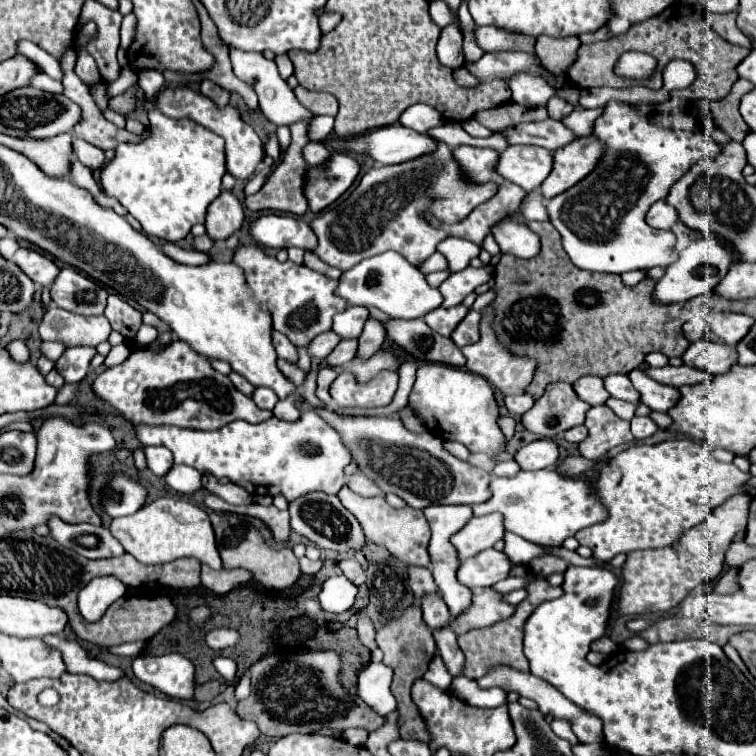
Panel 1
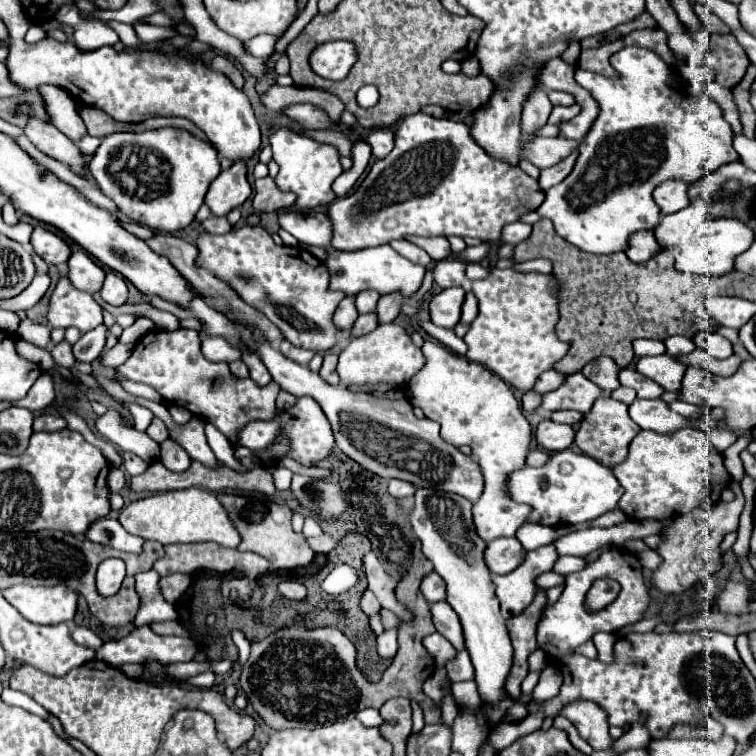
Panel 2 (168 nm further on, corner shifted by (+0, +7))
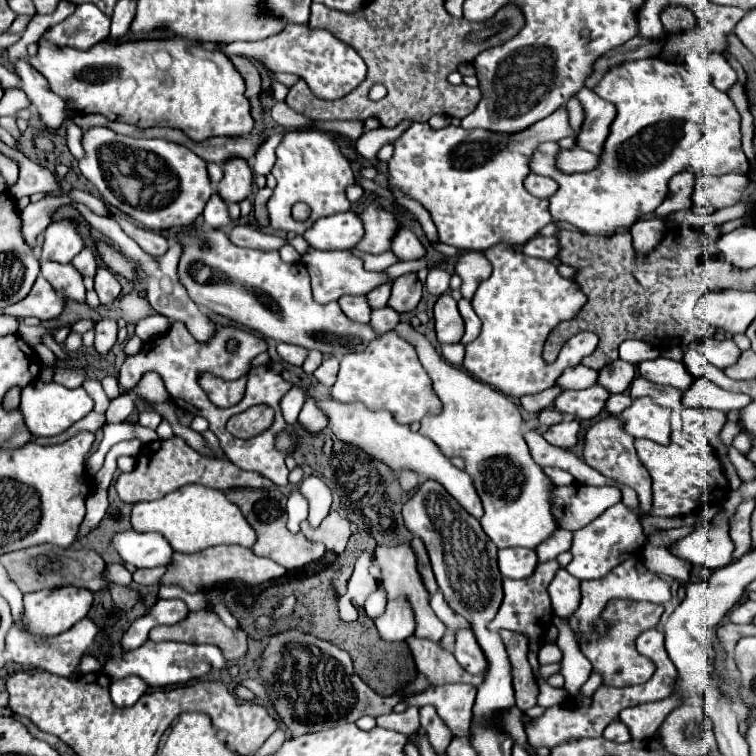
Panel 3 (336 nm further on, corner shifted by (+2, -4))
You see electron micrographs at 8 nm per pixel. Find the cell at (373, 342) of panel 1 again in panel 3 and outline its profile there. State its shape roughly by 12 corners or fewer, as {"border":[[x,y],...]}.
{"border":[[415,273],[395,279],[387,305],[399,315],[413,311],[423,285]]}

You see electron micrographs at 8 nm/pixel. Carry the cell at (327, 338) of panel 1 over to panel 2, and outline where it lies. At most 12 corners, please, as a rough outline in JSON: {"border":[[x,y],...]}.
{"border":[[345,296],[333,322],[349,330],[357,320],[355,296]]}

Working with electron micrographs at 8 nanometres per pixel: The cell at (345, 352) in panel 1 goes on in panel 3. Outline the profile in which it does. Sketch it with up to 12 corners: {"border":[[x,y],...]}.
{"border":[[391,307],[371,313],[371,327],[383,335],[399,323]]}

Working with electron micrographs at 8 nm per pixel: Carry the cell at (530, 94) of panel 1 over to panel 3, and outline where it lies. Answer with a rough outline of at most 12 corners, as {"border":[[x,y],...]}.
{"border":[[659,57],[593,89],[615,105],[597,169],[549,175],[555,221],[613,237],[673,175],[749,173],[709,73]]}

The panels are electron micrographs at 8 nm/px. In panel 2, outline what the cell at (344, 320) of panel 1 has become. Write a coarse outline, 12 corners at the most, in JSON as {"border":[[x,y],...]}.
{"border":[[375,290],[355,296],[361,314],[373,312],[381,298]]}

